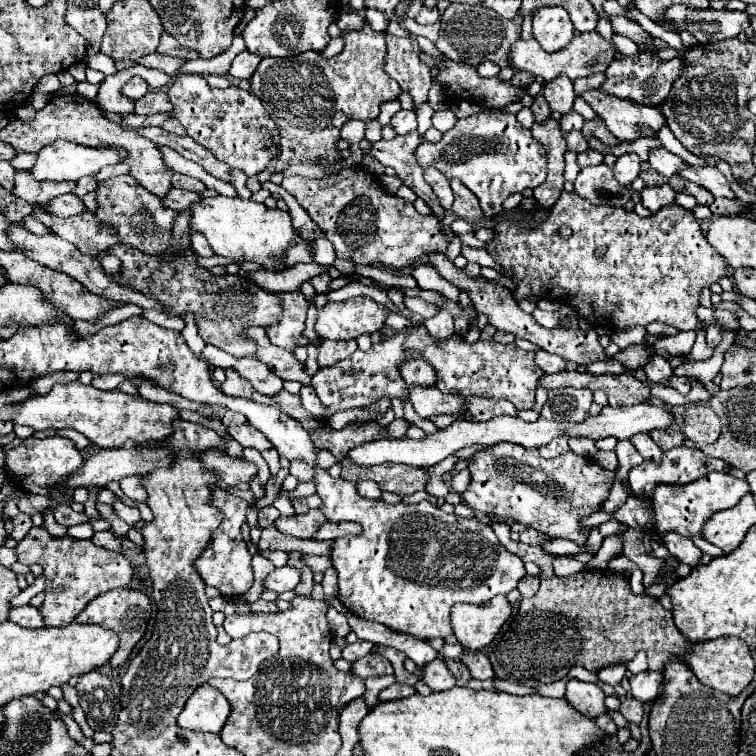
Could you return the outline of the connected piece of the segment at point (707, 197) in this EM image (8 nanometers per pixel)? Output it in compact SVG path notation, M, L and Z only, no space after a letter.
M691 185L691 195L699 201L699 205L711 205L715 199L707 189L701 189L701 185Z

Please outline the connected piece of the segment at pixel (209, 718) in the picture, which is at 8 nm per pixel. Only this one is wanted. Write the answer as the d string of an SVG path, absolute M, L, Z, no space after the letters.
M209 683L197 687L185 709L177 717L177 725L189 731L219 733L231 715L231 703Z

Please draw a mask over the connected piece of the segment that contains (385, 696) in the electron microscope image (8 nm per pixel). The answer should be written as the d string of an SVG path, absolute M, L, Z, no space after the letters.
M393 683L391 687L383 689L379 693L379 701L393 701L393 699L403 699L403 697L409 697L413 695L415 689L411 685L403 685L403 683Z

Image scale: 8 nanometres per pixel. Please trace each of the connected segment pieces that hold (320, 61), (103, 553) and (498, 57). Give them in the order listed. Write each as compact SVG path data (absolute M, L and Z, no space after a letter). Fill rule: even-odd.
M365 21L361 29L343 31L343 37L343 51L331 59L325 59L315 51L305 51L297 57L263 59L255 69L249 91L261 97L281 135L277 169L285 163L333 163L341 159L335 147L341 125L349 119L373 119L379 115L381 103L399 97L399 83L383 71L387 55L385 33L375 31Z
M33 527L15 547L21 563L43 565L43 573L47 577L45 601L41 605L41 615L47 627L65 627L69 625L89 601L99 597L101 593L127 587L131 581L131 563L115 551L93 545L89 539L73 539L51 537L45 527Z
M451 3L443 17L441 17L441 29L437 39L437 49L453 61L467 63L467 65L479 65L483 61L491 61L495 65L511 67L507 61L509 45L521 35L521 15L517 19L505 19L497 15L493 9L485 9L481 5L461 5Z

